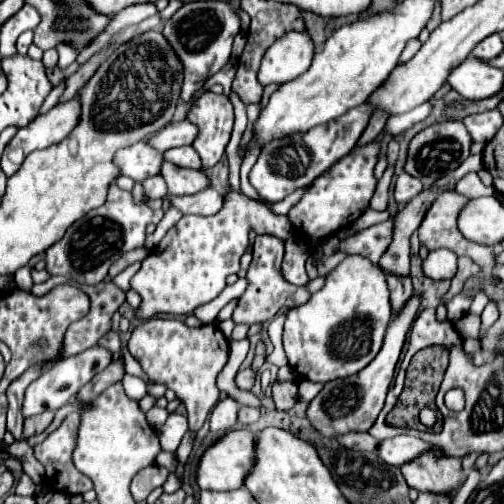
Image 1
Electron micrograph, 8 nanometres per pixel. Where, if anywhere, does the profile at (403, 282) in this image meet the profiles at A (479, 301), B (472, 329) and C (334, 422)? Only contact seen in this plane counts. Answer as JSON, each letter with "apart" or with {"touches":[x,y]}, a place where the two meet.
{"A":"apart","B":"apart","C":{"touches":[404,303]}}

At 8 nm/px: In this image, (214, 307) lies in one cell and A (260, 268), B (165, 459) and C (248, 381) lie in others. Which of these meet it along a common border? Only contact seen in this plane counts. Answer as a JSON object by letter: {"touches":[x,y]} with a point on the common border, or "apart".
{"A":{"touches":[246,288]},"B":"apart","C":"apart"}

